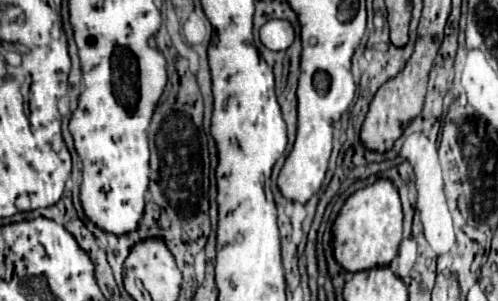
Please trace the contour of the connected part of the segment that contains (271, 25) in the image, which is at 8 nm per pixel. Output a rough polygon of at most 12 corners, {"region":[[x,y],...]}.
{"region":[[270,20],[260,28],[268,50],[286,50],[294,30],[286,20]]}

